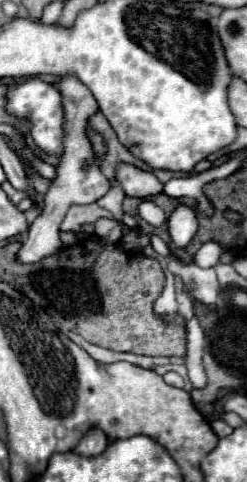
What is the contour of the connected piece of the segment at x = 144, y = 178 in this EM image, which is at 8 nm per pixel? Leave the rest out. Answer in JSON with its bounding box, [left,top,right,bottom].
[116,164,162,198]

